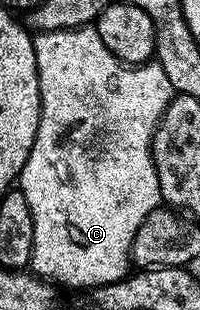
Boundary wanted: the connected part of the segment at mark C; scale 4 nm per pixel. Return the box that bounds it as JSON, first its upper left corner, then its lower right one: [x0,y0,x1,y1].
[19,27,175,291]

